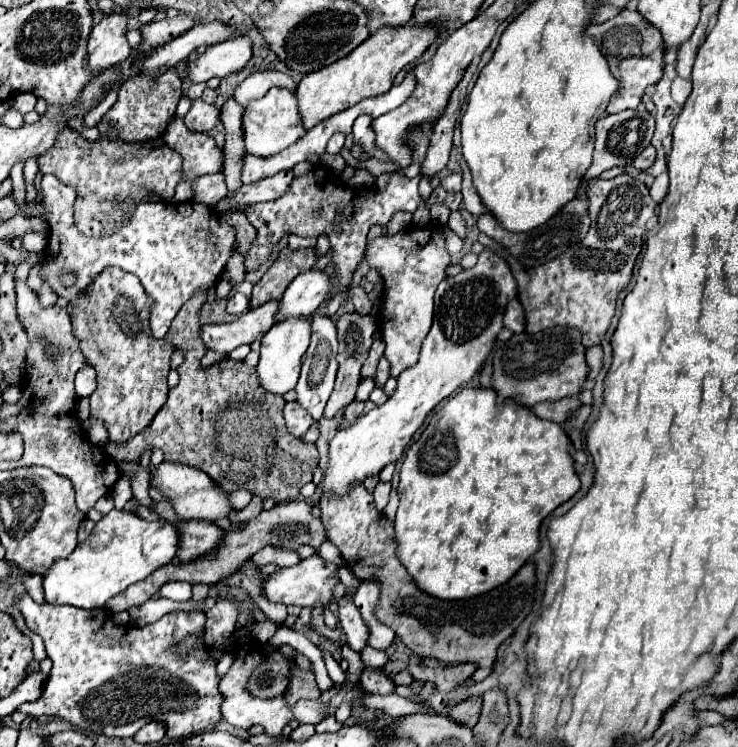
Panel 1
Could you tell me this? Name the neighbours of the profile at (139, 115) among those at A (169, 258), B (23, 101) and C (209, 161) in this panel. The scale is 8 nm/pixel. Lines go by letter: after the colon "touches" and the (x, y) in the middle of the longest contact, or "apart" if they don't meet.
A: apart
B: apart
C: touches (167, 126)

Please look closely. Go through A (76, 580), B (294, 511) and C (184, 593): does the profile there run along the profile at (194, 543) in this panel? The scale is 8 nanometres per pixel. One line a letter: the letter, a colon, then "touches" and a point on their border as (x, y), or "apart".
A: touches (180, 537)
B: touches (208, 553)
C: apart

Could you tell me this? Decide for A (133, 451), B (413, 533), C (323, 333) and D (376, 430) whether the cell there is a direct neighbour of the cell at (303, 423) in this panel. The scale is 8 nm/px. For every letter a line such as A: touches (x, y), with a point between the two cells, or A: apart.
A: touches (286, 426)
B: apart
C: touches (305, 409)
D: apart

